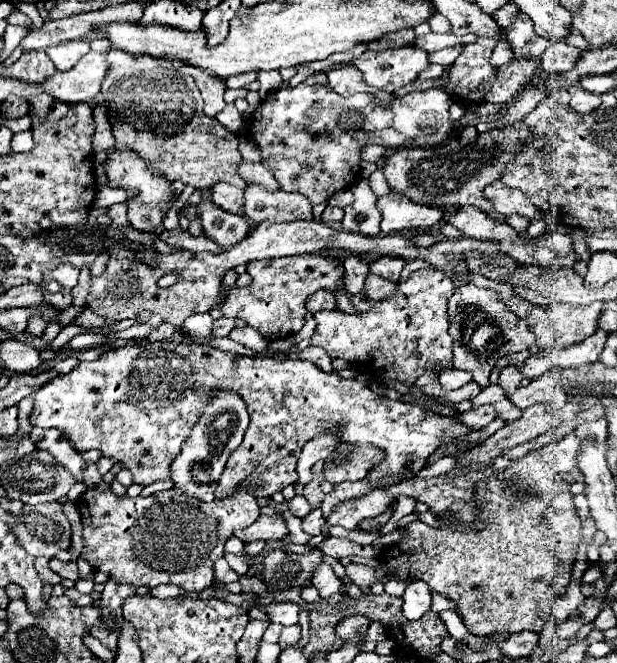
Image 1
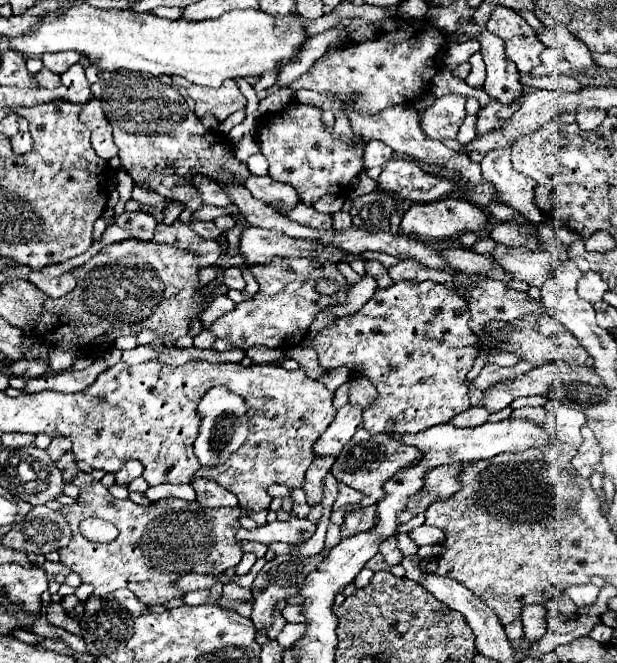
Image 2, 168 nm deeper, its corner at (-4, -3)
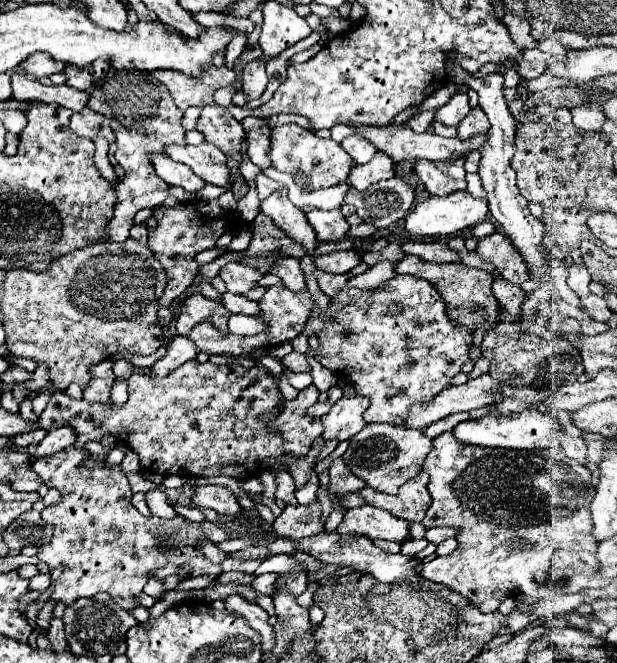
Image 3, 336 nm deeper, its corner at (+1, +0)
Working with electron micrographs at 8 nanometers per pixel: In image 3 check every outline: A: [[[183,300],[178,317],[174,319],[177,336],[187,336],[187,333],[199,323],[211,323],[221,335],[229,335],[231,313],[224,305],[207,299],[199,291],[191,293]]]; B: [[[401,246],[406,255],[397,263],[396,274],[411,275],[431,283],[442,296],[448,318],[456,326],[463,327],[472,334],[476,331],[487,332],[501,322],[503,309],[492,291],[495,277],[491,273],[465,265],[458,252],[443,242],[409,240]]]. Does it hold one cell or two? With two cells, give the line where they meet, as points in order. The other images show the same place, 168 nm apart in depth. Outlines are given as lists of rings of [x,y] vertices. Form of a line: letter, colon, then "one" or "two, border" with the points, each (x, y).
A: one
B: two, border (406, 254), (413, 254), (423, 260), (432, 262), (460, 262)

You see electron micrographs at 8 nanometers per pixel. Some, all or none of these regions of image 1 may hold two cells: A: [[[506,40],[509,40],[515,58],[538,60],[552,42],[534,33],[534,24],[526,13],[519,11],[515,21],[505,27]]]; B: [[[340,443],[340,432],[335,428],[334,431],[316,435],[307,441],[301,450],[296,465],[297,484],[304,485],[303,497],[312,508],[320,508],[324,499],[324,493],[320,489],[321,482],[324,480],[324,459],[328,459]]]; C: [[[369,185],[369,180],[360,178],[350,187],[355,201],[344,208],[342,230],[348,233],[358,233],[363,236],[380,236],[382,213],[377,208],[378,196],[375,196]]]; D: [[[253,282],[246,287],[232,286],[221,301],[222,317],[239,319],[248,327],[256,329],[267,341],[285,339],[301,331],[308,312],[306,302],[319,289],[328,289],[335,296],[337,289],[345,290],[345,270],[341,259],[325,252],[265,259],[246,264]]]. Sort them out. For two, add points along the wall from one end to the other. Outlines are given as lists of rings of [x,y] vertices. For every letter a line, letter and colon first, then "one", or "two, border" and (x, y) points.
A: one
B: two, border (322, 463), (318, 461), (311, 468), (311, 477), (305, 485)
C: one
D: one

